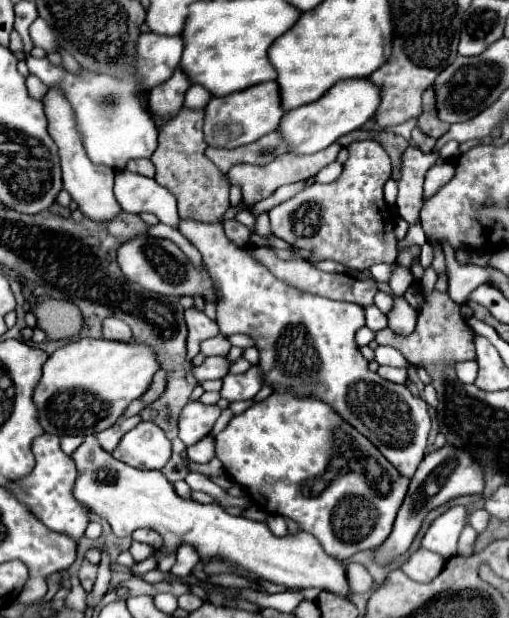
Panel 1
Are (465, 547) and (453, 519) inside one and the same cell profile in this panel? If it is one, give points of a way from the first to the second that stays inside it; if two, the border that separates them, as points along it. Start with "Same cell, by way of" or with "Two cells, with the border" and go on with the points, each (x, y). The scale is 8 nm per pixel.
Two cells, with the border (457, 554), (457, 544), (461, 532), (464, 530), (464, 527), (468, 524)

